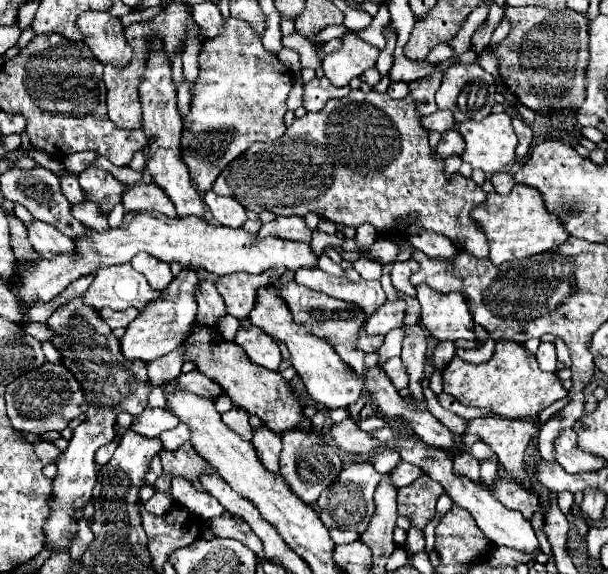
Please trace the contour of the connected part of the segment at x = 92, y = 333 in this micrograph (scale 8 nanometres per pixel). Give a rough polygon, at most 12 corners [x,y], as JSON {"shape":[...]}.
{"shape":[[80,297],[46,325],[88,401],[56,461],[46,547],[68,549],[96,449],[154,387]]}

